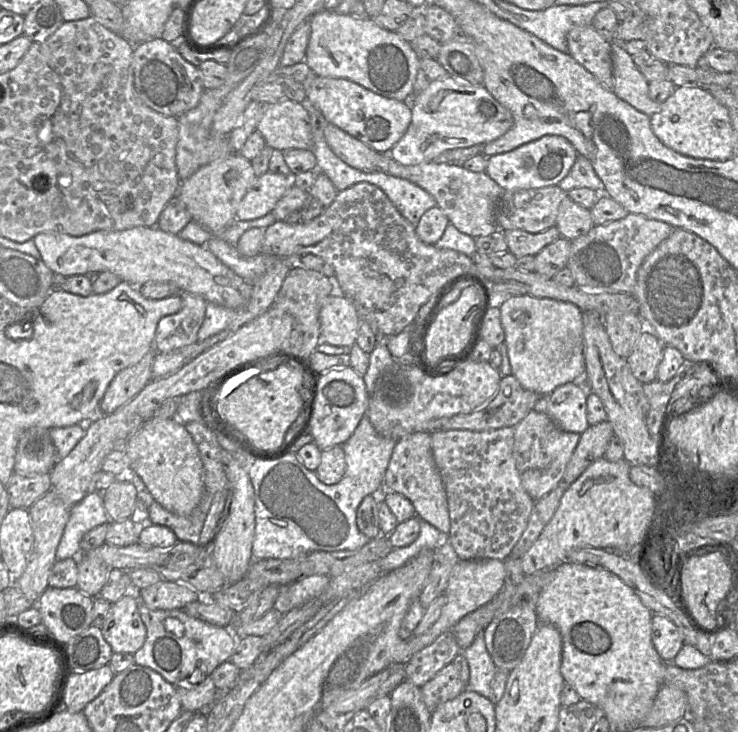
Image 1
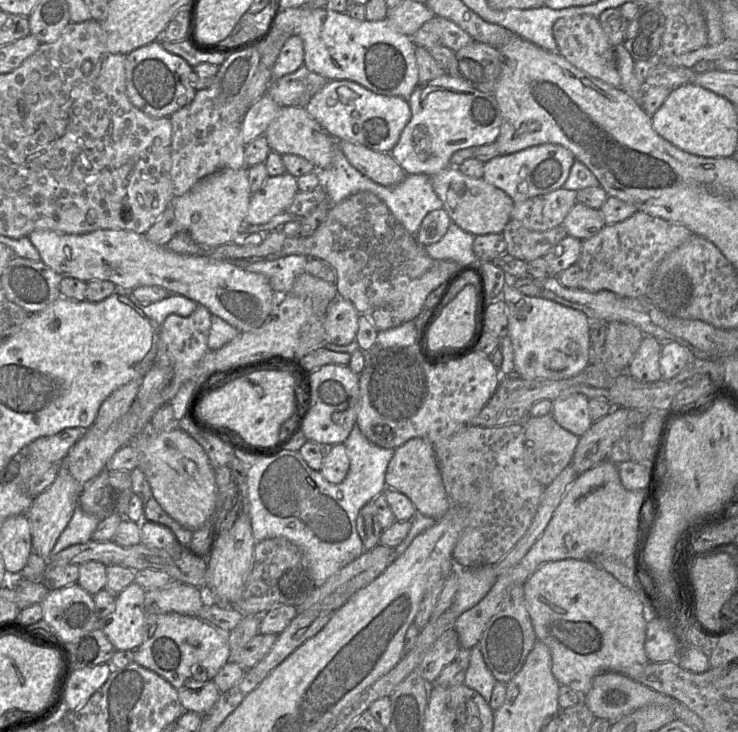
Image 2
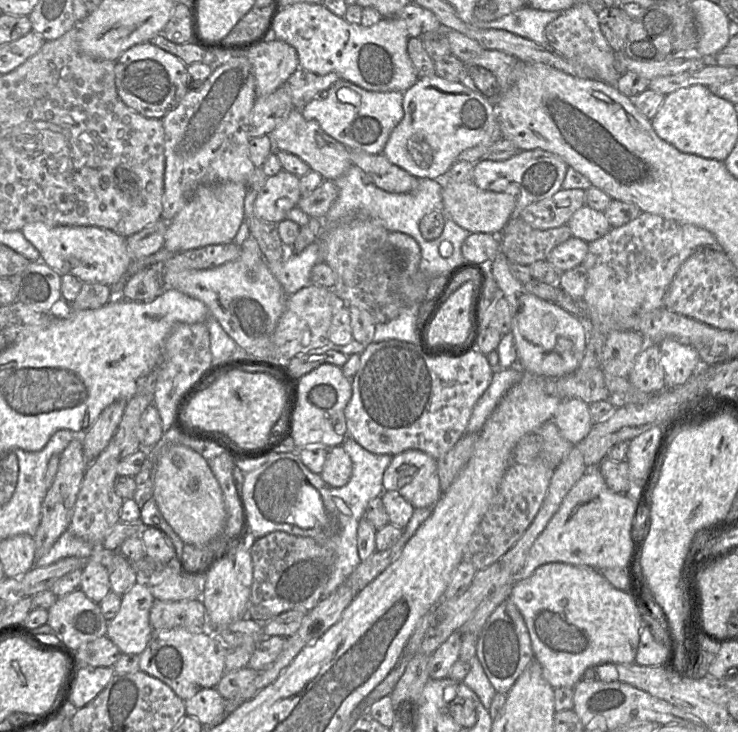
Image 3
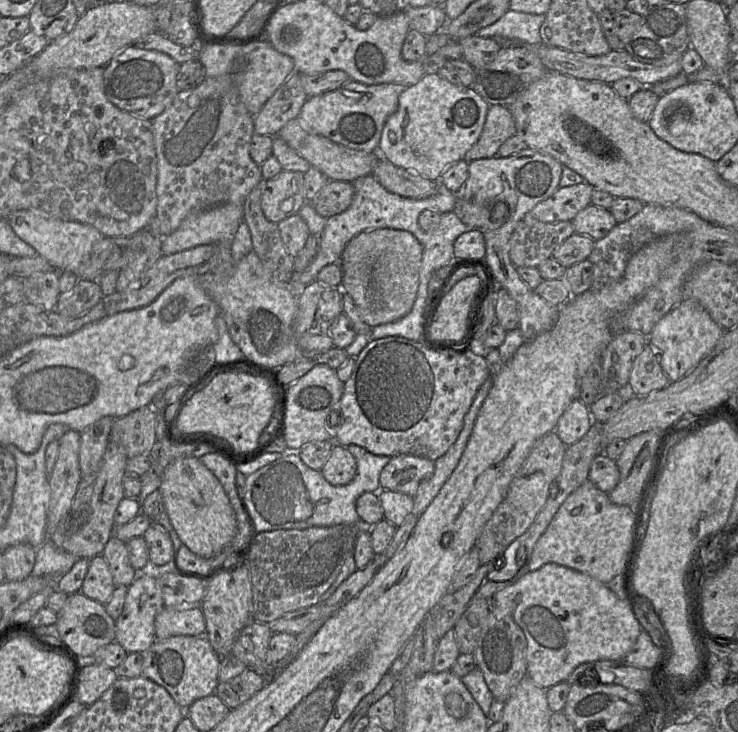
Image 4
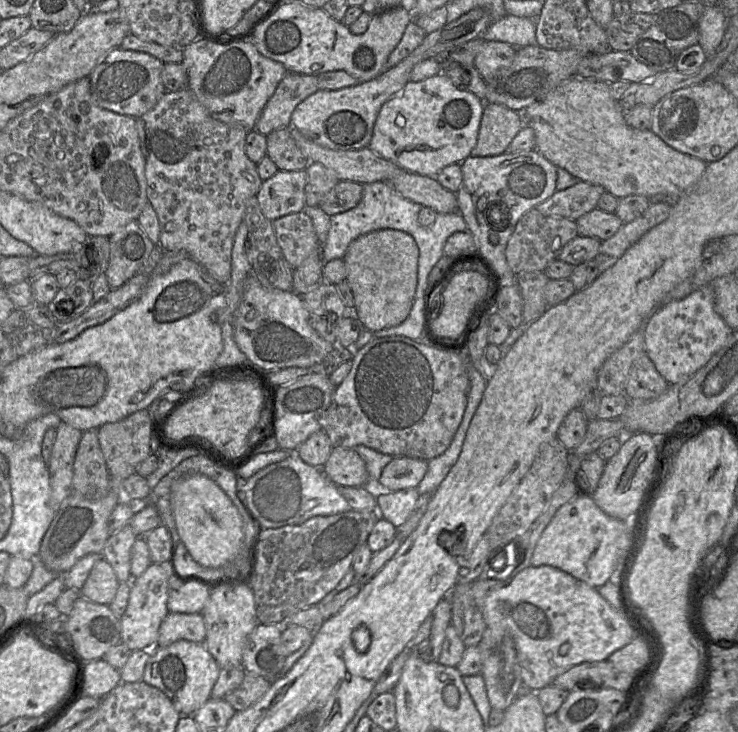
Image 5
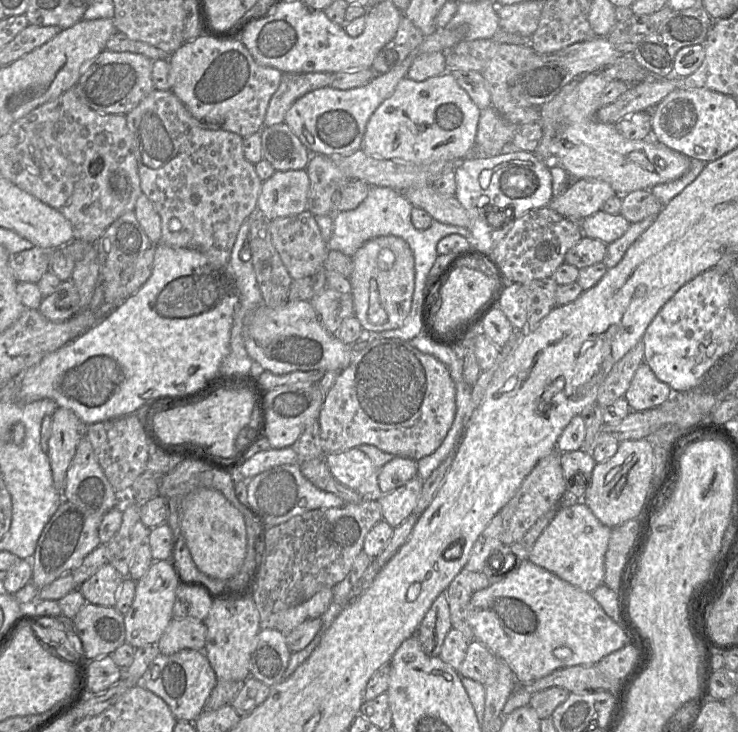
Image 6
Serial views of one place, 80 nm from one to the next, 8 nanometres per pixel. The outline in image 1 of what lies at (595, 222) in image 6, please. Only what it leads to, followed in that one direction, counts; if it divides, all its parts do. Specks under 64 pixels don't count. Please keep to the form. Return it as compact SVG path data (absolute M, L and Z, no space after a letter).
M566 196L559 205L555 226L561 237L571 241L587 234L594 223L590 209L582 207Z

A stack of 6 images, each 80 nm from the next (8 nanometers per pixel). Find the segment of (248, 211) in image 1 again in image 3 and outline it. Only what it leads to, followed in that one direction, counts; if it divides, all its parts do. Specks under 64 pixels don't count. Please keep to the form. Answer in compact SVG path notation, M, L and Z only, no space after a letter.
M283 169L267 177L254 202L255 215L274 224L284 220L302 197L299 178Z

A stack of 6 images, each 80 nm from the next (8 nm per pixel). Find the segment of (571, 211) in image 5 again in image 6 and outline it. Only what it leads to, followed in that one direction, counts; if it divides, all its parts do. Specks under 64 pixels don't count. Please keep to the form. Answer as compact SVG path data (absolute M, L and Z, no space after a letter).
M595 178L573 179L567 189L553 197L546 207L580 222L601 210L603 204L615 195L616 192L606 181Z

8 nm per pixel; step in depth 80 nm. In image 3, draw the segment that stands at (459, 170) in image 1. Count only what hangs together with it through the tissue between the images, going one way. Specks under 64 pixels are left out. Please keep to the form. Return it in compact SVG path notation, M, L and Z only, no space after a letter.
M442 180L443 212L447 218L471 233L483 232L499 235L511 218L515 197L511 193L493 192L478 188L472 181L454 182Z

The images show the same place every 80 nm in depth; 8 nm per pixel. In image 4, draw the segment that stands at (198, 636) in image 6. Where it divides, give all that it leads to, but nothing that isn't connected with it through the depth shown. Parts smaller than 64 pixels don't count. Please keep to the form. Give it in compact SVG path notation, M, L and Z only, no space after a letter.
M200 605L164 608L155 618L155 638L205 636L206 623Z

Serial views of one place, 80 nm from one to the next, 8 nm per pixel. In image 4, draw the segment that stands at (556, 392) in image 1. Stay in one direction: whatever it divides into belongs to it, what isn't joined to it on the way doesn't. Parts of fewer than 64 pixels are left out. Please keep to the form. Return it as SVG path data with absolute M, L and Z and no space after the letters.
M575 398L559 417L555 431L566 446L578 441L593 422L590 408Z

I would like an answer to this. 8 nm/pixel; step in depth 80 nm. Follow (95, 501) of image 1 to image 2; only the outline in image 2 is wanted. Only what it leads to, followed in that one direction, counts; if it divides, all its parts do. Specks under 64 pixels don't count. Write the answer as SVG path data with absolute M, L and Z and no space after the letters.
M78 505L70 522L53 547L51 557L70 546L91 541L92 534L98 526L99 521L100 519L84 512Z

